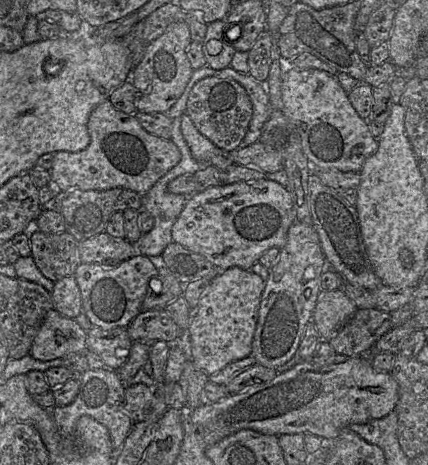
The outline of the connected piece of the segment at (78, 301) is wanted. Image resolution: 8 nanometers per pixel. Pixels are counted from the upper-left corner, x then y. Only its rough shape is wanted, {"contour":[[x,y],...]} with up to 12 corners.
{"contour":[[74,276],[54,282],[53,309],[75,319],[83,312]]}

